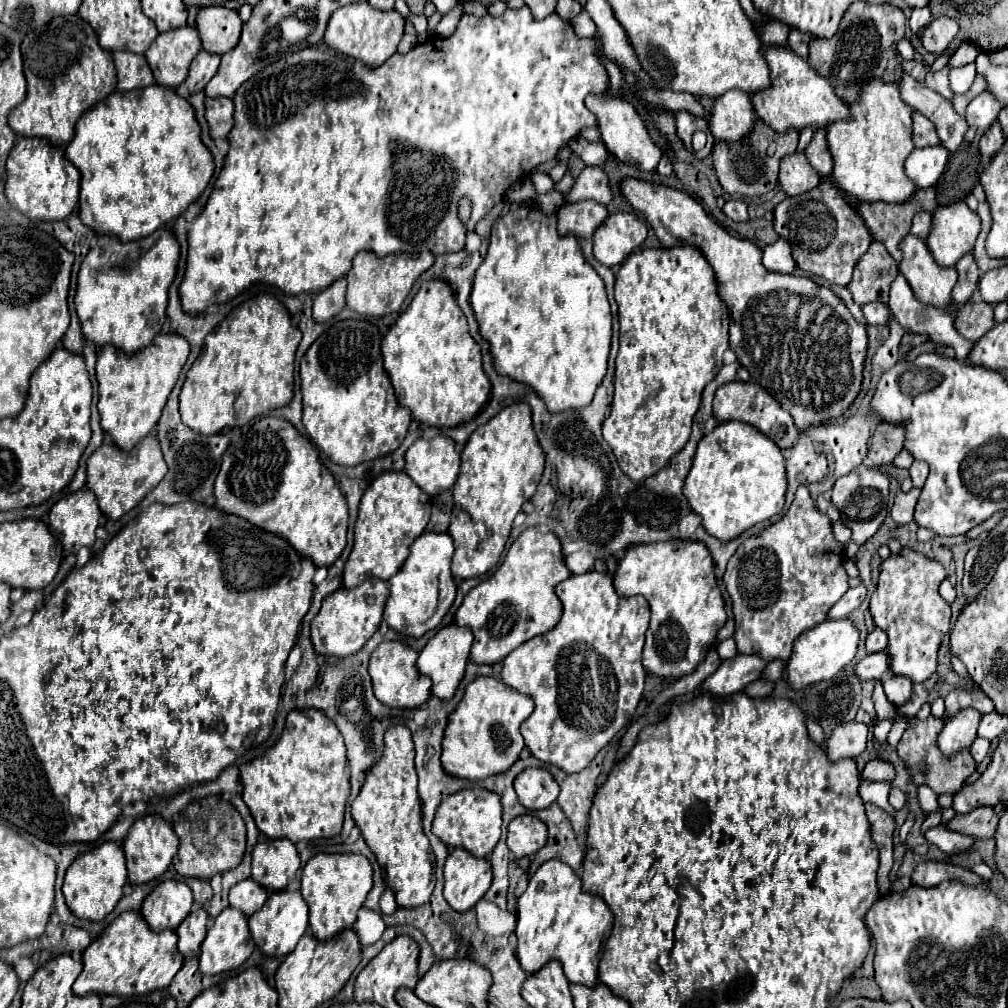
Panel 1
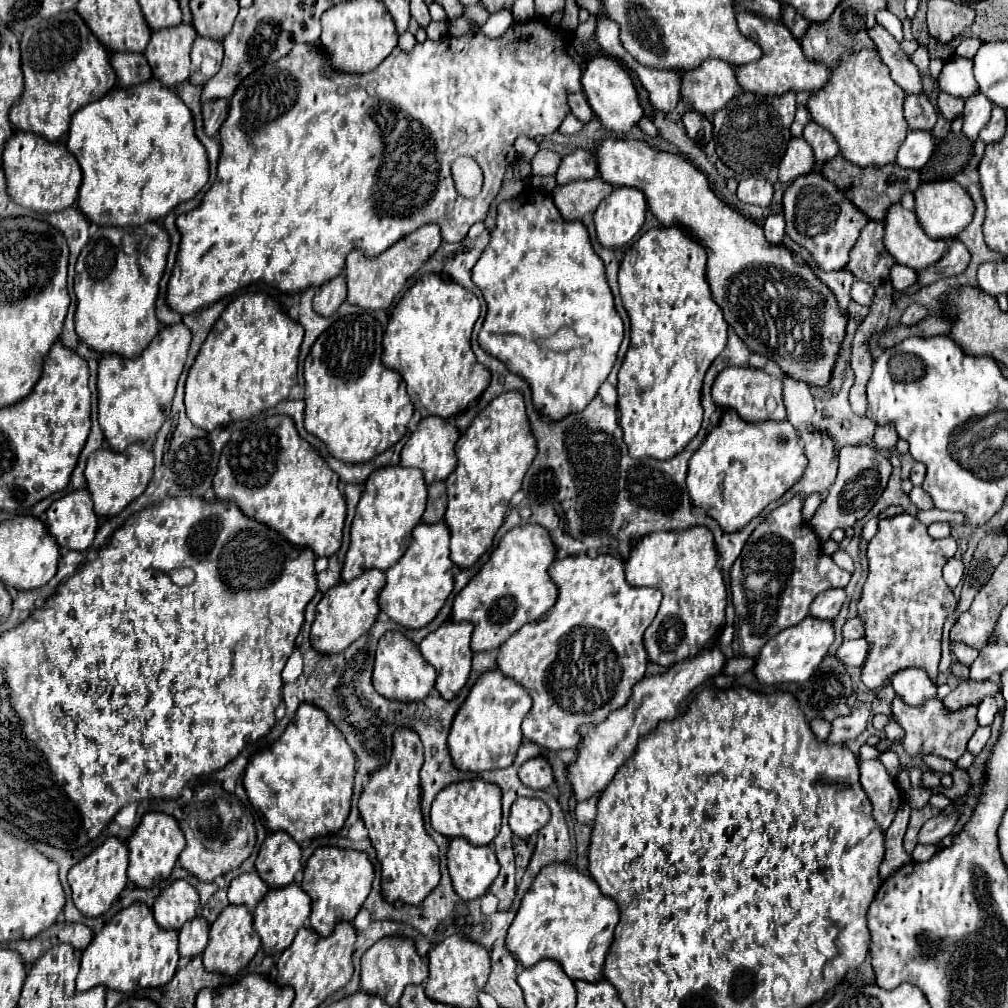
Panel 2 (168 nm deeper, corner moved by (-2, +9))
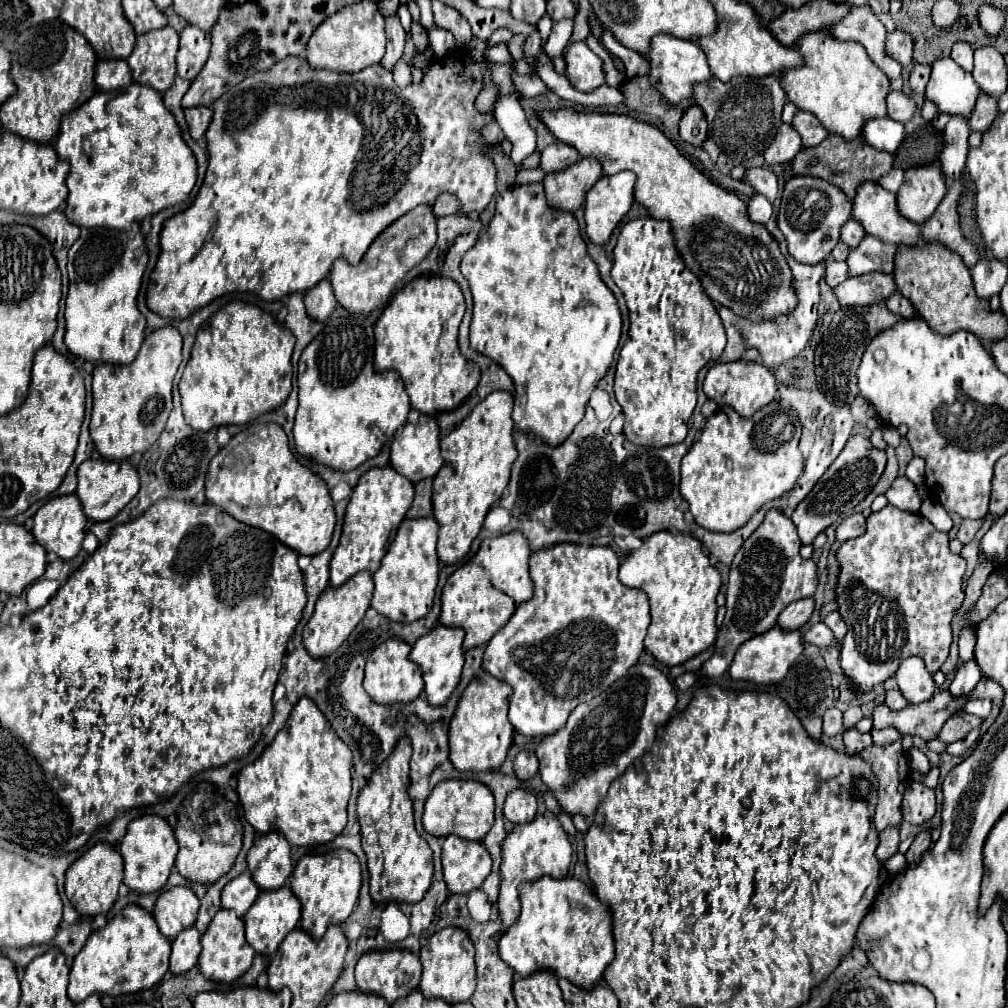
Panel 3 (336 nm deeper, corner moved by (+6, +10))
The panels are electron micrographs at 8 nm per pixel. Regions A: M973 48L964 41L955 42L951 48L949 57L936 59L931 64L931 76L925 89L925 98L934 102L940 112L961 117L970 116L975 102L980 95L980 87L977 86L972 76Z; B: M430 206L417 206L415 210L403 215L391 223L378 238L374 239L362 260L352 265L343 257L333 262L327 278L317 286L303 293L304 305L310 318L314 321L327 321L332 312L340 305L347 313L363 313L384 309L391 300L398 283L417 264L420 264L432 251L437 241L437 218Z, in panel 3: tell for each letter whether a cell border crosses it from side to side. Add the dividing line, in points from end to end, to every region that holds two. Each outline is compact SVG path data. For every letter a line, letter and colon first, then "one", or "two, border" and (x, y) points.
A: two, border (949, 57), (960, 66), (970, 73)
B: two, border (329, 277), (328, 279), (337, 304)

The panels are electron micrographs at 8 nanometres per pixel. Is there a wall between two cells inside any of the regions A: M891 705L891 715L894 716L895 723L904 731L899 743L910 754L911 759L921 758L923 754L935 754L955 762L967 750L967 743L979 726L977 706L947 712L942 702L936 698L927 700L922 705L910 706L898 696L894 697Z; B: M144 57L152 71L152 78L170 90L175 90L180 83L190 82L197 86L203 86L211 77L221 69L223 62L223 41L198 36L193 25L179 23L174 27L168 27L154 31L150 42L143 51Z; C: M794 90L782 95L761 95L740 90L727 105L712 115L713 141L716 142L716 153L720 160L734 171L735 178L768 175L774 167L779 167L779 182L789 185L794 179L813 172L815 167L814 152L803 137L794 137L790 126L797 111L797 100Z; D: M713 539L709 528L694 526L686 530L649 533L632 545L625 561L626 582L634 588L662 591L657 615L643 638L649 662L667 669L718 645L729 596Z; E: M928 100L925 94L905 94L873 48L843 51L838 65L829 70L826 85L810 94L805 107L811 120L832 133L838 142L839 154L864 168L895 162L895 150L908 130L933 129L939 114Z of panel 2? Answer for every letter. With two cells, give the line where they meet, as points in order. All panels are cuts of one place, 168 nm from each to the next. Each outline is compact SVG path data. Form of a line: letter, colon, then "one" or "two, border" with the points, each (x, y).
A: one
B: two, border (197, 36), (193, 39), (190, 47), (190, 66), (187, 80)
C: two, border (793, 136), (787, 143), (778, 166)
D: one
E: two, border (905, 94), (902, 103), (902, 113), (906, 126), (909, 129)

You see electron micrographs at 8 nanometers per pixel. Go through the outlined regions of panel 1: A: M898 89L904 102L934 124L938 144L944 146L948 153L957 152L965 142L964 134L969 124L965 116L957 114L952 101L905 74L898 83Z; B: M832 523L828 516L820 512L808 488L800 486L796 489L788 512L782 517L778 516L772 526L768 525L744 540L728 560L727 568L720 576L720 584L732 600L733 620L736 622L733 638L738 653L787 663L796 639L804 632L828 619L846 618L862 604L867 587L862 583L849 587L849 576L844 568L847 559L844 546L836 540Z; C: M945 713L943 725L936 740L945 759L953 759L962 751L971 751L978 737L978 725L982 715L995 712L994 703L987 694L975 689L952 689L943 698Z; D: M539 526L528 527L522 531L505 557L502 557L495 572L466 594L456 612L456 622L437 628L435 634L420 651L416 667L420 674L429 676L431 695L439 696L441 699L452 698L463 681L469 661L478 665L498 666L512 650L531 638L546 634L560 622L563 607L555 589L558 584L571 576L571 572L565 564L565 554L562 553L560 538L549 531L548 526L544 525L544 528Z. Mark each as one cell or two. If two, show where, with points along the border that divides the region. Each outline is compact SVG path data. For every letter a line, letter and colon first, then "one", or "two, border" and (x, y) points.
A: one
B: two, border (849, 587), (830, 609), (827, 614), (829, 618)
C: two, border (946, 714), (957, 712), (965, 707), (973, 707), (982, 714)
D: two, border (456, 621), (459, 625), (464, 625), (471, 631), (473, 639), (468, 656), (469, 660)

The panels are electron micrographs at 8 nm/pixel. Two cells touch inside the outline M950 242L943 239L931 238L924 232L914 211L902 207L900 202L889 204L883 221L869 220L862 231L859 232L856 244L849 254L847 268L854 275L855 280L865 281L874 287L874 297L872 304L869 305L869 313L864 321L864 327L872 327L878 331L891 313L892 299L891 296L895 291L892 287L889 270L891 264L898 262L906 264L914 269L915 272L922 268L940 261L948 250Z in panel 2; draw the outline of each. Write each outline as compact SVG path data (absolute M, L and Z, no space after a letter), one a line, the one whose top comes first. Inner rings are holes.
M900 202L889 204L883 219L883 226L883 243L886 250L894 257L895 262L906 264L915 272L934 264L935 261L940 261L950 244L946 240L934 239L927 235L918 222L914 211L902 207Z
M869 220L862 231L859 232L856 244L854 244L853 249L851 249L849 254L849 262L847 263L847 268L854 275L855 280L865 281L865 283L870 283L874 287L874 297L872 299L872 304L869 305L869 313L866 316L866 321L864 321L864 327L872 327L874 331L878 331L888 318L891 313L892 299L891 296L895 291L892 287L889 270L891 264L895 263L894 257L890 255L890 252L886 250L883 243L884 236L884 226L883 221L873 221Z

